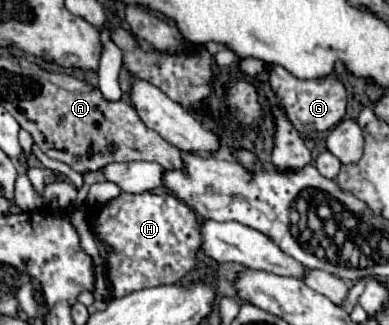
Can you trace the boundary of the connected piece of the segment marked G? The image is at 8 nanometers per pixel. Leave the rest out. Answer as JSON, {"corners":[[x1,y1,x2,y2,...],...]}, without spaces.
{"corners":[[267,64,269,70,269,84,277,100,283,104,287,116,295,124,295,128,309,136,309,132,325,132,331,130,337,122,345,116,345,86,341,80,337,80,337,74,331,72,317,80,299,80,291,72,287,72,279,64]]}

